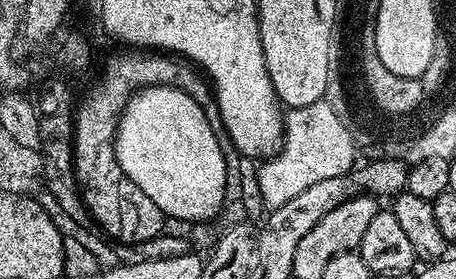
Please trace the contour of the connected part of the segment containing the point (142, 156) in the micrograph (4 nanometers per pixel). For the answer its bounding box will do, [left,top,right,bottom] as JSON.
[113,86,226,223]

